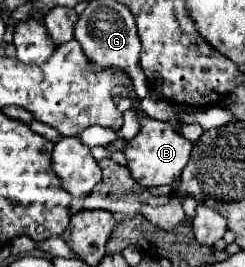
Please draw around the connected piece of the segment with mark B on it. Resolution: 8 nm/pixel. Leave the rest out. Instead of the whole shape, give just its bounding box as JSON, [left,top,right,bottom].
[123,119,193,187]

